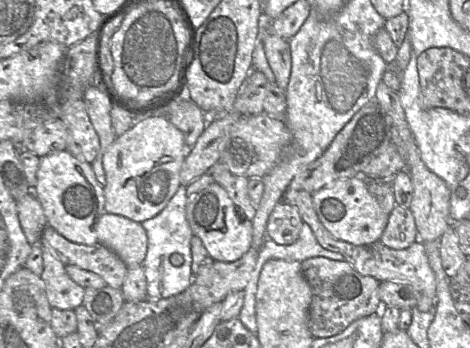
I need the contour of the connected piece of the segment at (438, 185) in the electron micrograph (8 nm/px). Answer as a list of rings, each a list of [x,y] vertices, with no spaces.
[[[381,81],[376,90],[376,101],[392,118],[391,140],[397,145],[398,150],[405,161],[405,170],[410,175],[413,184],[413,199],[410,210],[414,216],[417,228],[417,241],[421,243],[439,241],[440,237],[453,224],[450,218],[451,191],[446,182],[431,172],[424,164],[419,148],[406,120],[405,112],[401,106],[398,91],[390,89]]]

